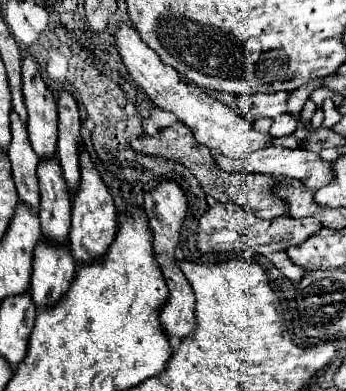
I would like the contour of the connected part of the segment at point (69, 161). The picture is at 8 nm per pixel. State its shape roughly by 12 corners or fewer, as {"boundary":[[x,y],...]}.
{"boundary":[[59,91],[57,161],[71,193],[79,187],[81,115]]}

